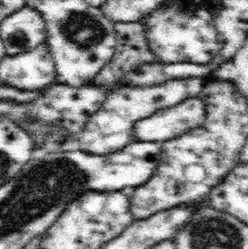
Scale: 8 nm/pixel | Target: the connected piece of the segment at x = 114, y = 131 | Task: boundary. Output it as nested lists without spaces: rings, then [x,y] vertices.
[[[190,77],[173,79],[165,81],[165,83],[159,83],[159,85],[149,85],[147,87],[122,86],[118,88],[107,95],[101,109],[97,109],[97,113],[93,113],[89,117],[83,131],[76,136],[79,141],[79,150],[104,156],[111,153],[111,151],[116,152],[123,149],[127,143],[136,141],[132,136],[136,121],[151,117],[157,110],[179,105],[187,97],[197,98],[205,83],[206,79],[204,78]]]

